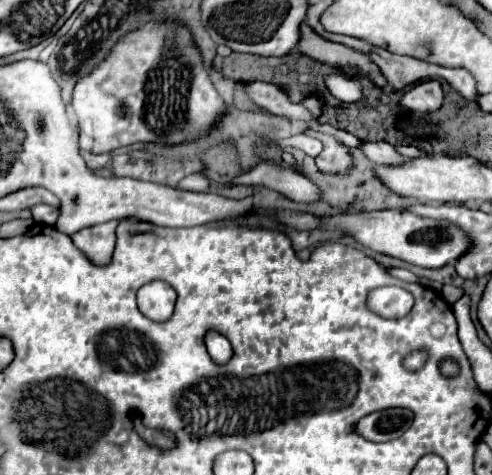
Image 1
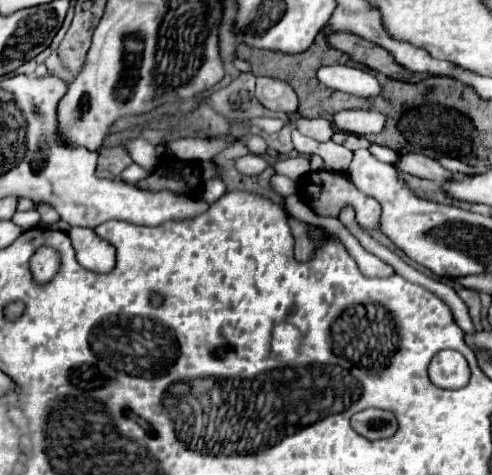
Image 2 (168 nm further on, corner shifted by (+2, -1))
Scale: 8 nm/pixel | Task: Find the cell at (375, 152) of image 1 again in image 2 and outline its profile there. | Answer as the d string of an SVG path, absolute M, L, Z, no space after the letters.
M406 153L406 155L398 155L396 159L396 169L414 175L414 177L422 177L422 179L430 179L430 181L438 181L442 183L444 179L454 177L454 173L442 169L438 165L438 161L426 157L426 155L418 155L418 153Z

